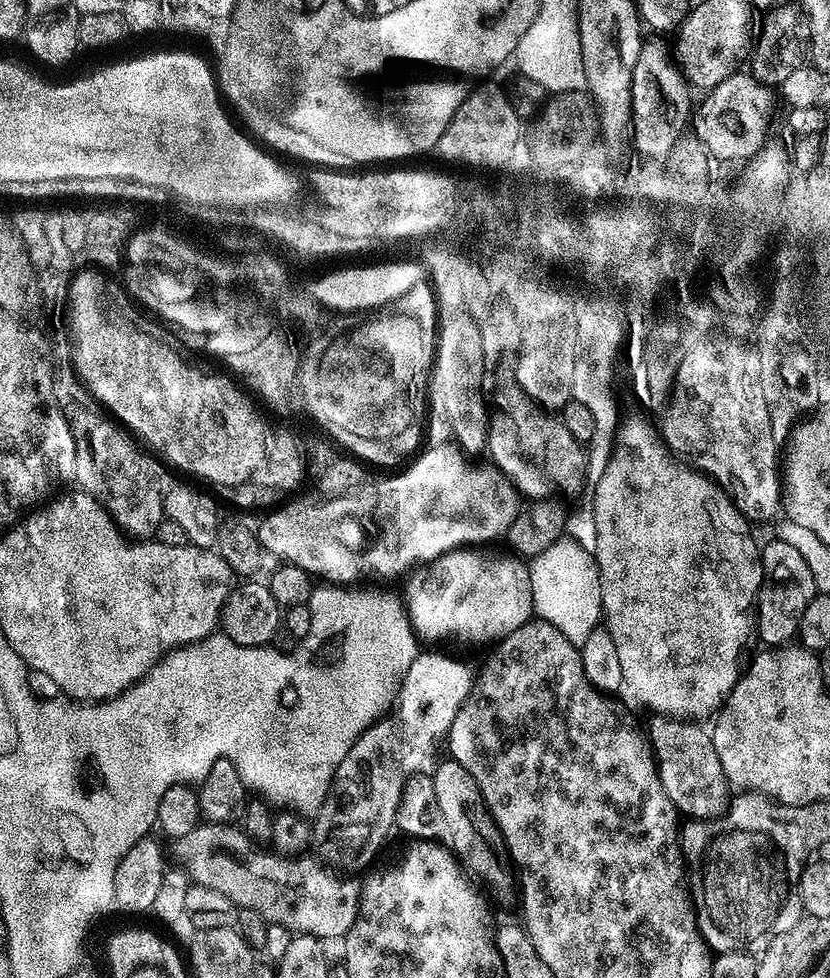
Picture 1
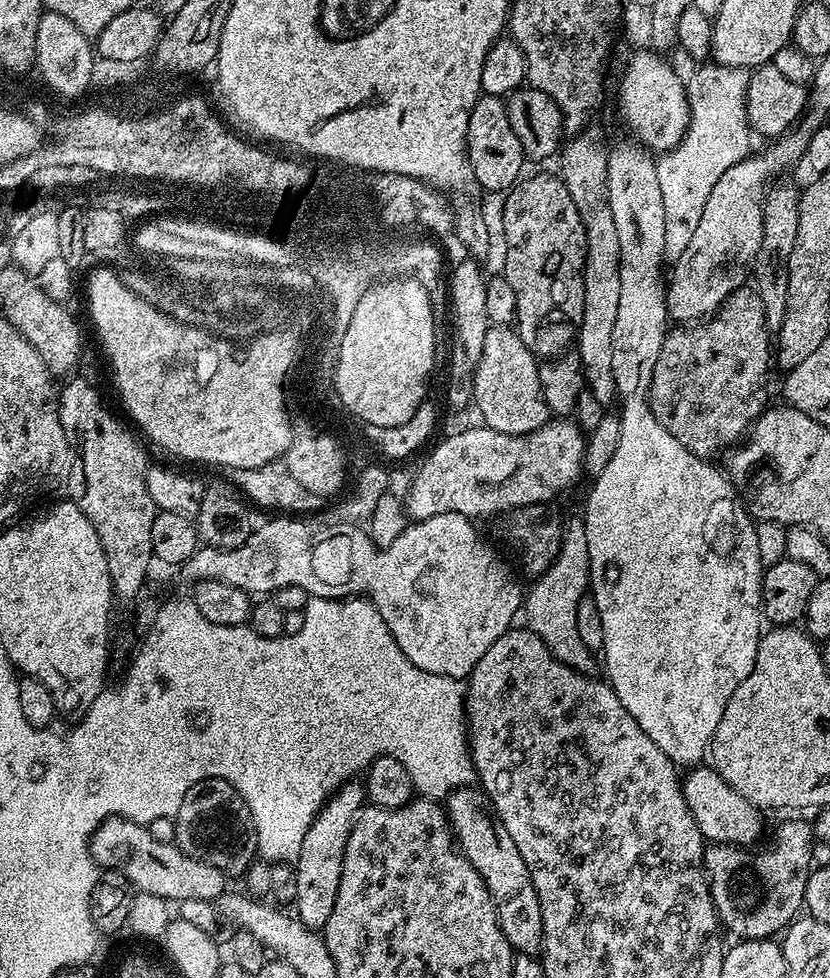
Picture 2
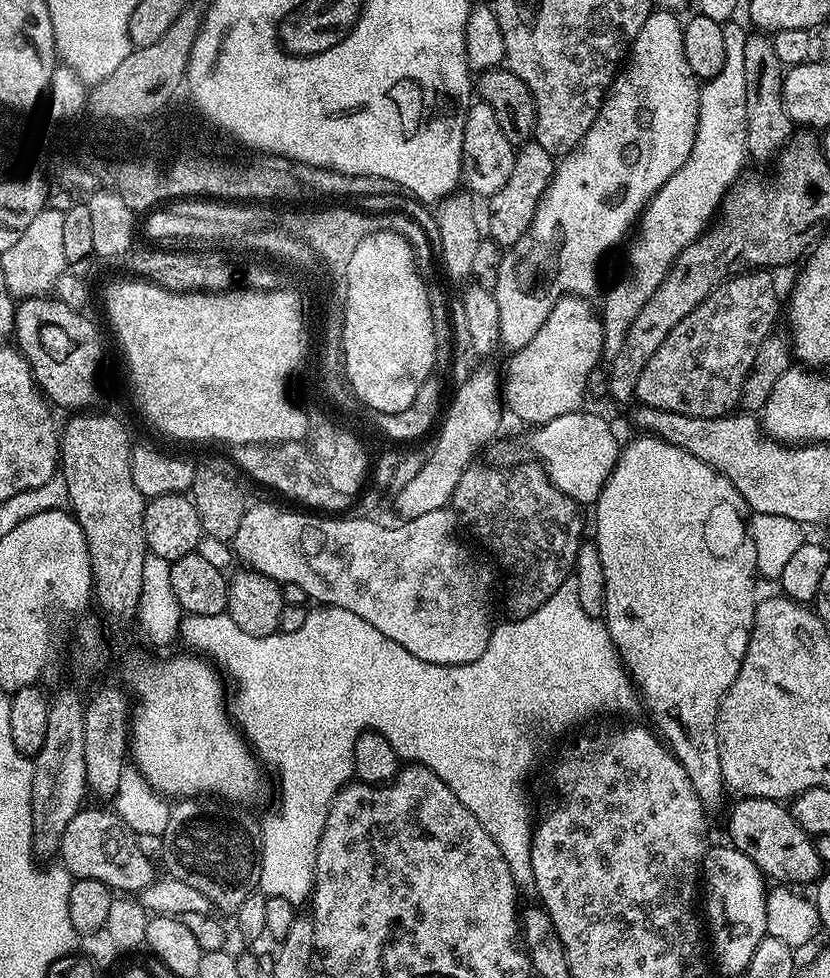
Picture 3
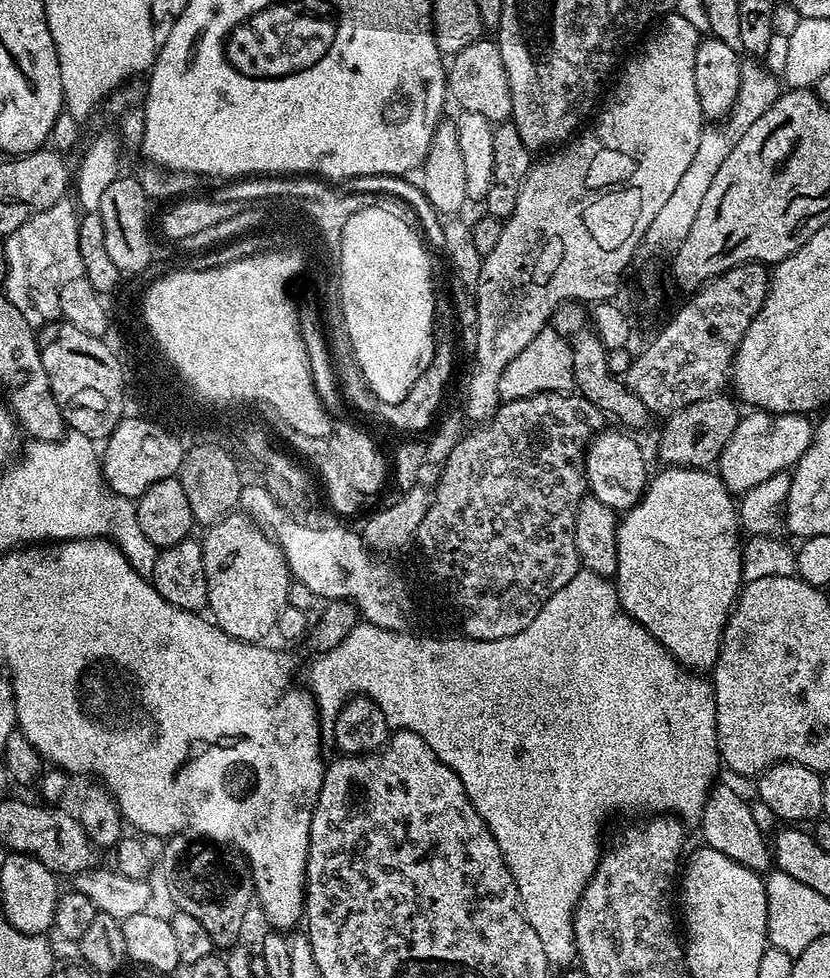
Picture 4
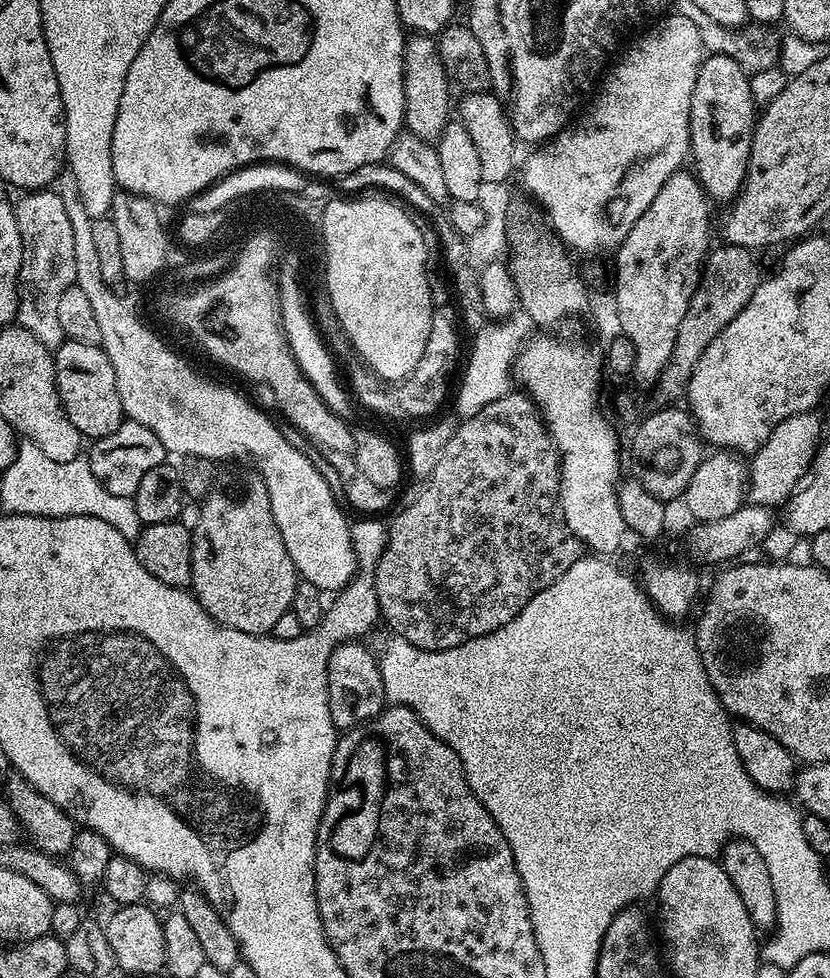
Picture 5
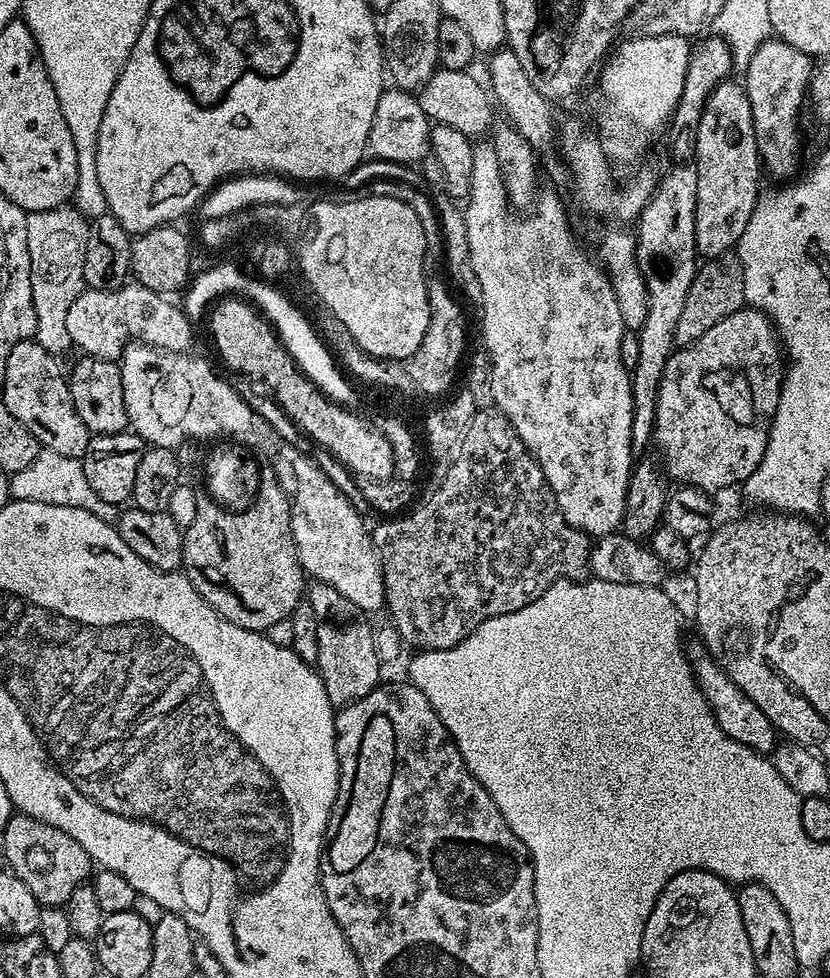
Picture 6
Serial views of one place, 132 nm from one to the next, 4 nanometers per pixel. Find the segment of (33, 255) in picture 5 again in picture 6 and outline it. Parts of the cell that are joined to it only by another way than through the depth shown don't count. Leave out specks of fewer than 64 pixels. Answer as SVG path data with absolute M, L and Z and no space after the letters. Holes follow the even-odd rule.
M72 206L30 212L26 218L27 253L30 254L31 293L36 322L34 339L48 353L62 356L73 345L66 329L67 311L86 286L84 268L89 221Z

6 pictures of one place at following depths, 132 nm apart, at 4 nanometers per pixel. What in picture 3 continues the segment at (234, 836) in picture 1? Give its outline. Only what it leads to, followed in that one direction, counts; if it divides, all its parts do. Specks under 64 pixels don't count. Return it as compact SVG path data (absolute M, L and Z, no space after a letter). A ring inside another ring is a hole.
M84 806L74 814L60 839L58 856L64 859L61 860L62 866L73 878L94 878L120 894L139 894L158 876L158 872L152 869L155 868L154 861L142 854L136 834L115 811L109 809L107 812L104 808Z

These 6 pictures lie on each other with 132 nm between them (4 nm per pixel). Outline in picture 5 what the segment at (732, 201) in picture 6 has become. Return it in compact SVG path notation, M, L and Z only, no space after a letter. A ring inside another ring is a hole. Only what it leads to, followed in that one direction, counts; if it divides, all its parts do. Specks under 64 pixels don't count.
M705 55L698 78L694 78L694 94L690 94L690 160L696 163L694 175L709 201L731 202L740 194L748 173L752 135L758 119L758 104L752 97L749 74L732 57Z

